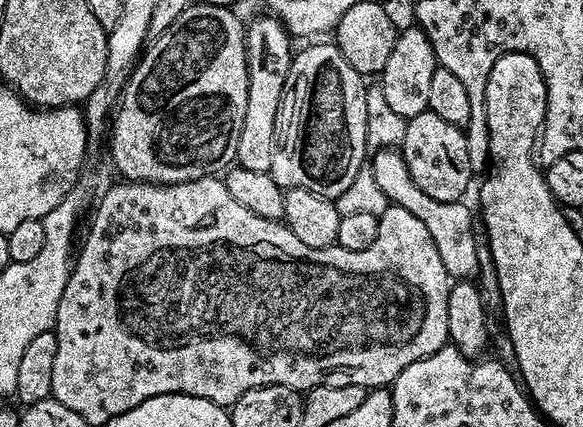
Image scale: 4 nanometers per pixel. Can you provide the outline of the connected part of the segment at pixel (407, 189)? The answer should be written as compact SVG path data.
M376 150L370 156L369 166L377 185L381 188L381 193L385 193L388 204L409 209L409 213L413 213L417 221L425 221L425 229L429 229L429 237L433 237L437 253L441 253L441 265L445 265L448 276L455 281L474 280L479 273L475 240L476 216L473 211L471 215L470 209L465 205L466 202L437 201L437 197L429 197L429 193L421 193L417 181L409 177L409 169L398 150Z

